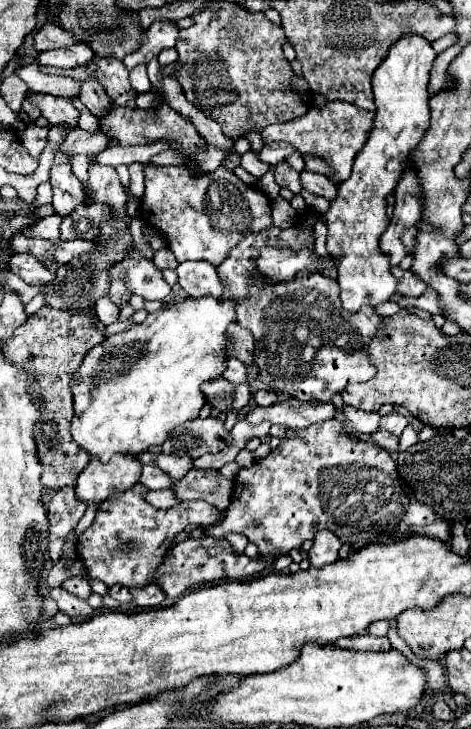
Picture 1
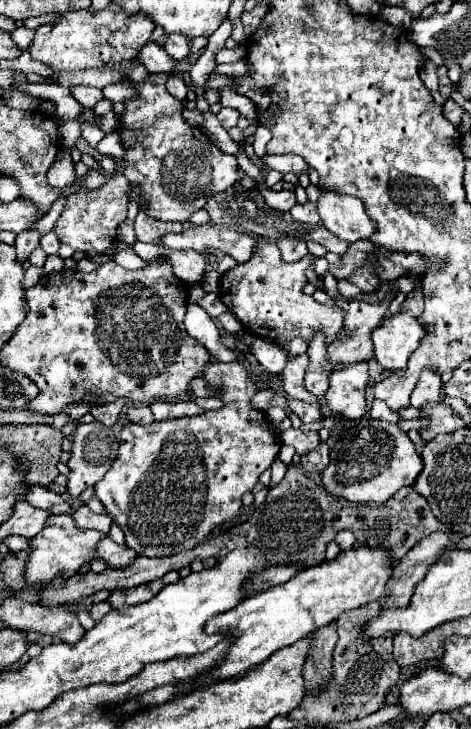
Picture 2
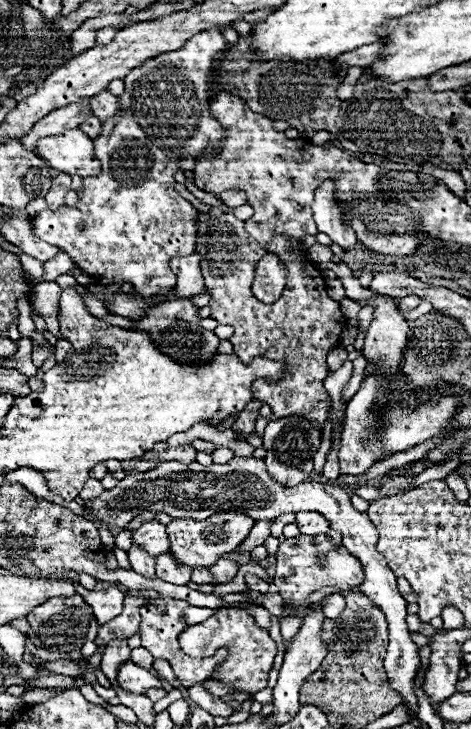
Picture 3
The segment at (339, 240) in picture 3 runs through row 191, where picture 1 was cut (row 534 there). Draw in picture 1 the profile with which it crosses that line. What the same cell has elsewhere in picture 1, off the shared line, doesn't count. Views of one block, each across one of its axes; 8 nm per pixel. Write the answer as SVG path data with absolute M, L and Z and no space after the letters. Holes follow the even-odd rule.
M320 532L314 538L314 546L308 552L308 558L312 562L314 568L322 568L326 564L334 564L338 560L338 550L340 550L342 542L338 540L338 536L334 532Z

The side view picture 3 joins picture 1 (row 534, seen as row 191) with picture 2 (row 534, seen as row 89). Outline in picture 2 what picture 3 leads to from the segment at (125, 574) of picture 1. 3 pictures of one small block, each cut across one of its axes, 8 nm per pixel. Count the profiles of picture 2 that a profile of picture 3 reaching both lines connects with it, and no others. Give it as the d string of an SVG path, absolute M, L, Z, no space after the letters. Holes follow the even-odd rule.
M214 360L214 362L208 362L204 372L202 372L202 378L206 380L206 384L216 390L216 398L220 398L224 402L224 406L220 410L210 410L210 412L204 412L204 414L198 414L198 416L188 416L188 418L174 418L174 420L162 420L162 422L152 422L148 426L142 426L142 424L124 424L122 430L120 430L120 448L118 448L118 456L112 464L112 468L106 472L106 476L94 486L94 492L96 492L96 498L106 506L108 514L118 522L118 526L122 528L124 536L126 536L126 546L136 550L140 556L150 556L150 558L164 558L164 556L172 556L176 552L182 552L182 550L190 550L194 548L198 542L204 542L214 530L222 528L224 524L232 522L238 514L240 514L240 508L242 508L242 496L246 492L252 492L252 488L258 484L258 478L264 470L268 470L272 466L272 462L278 458L278 452L280 452L280 438L272 432L272 422L268 420L268 416L256 408L252 408L252 396L260 390L258 388L258 376L248 372L246 366L242 362L220 362L220 360Z

